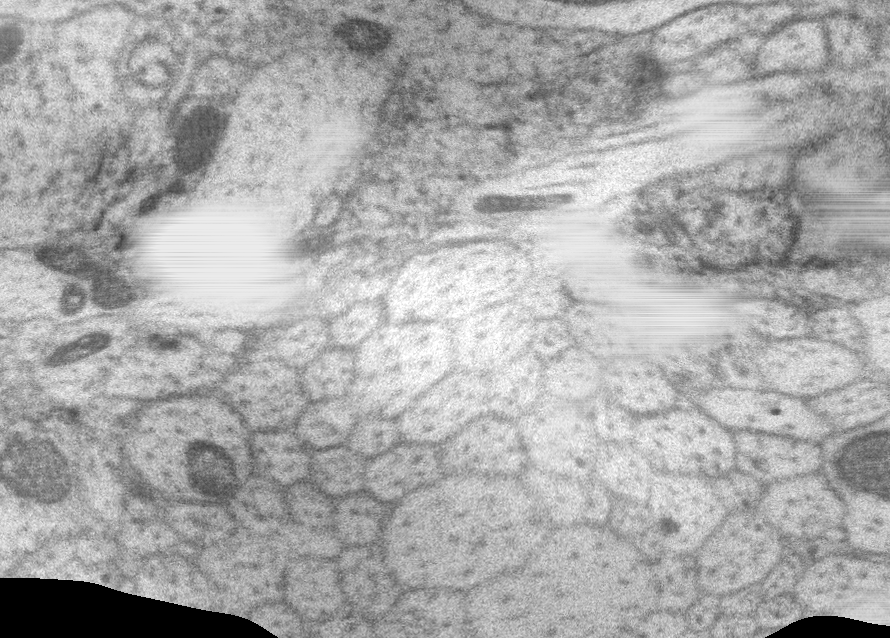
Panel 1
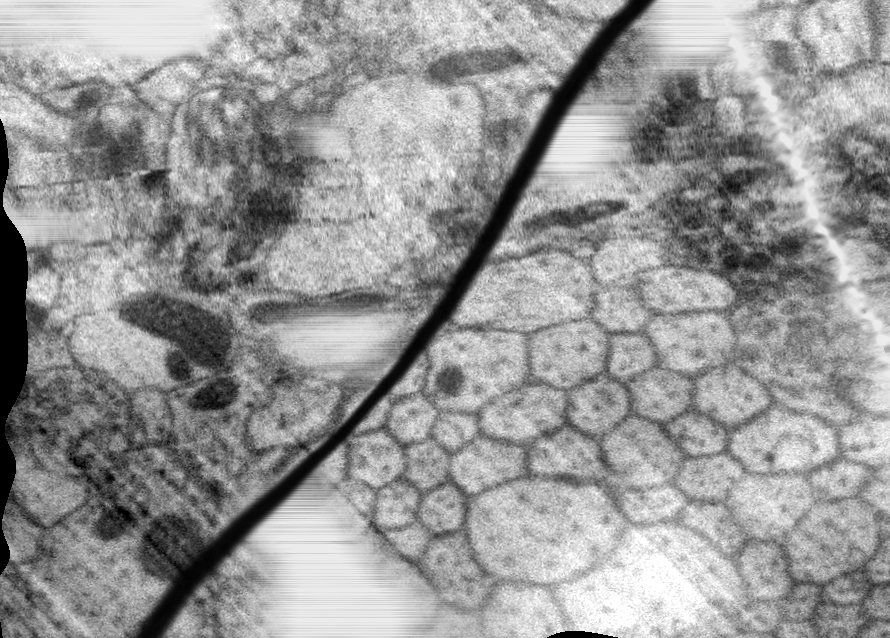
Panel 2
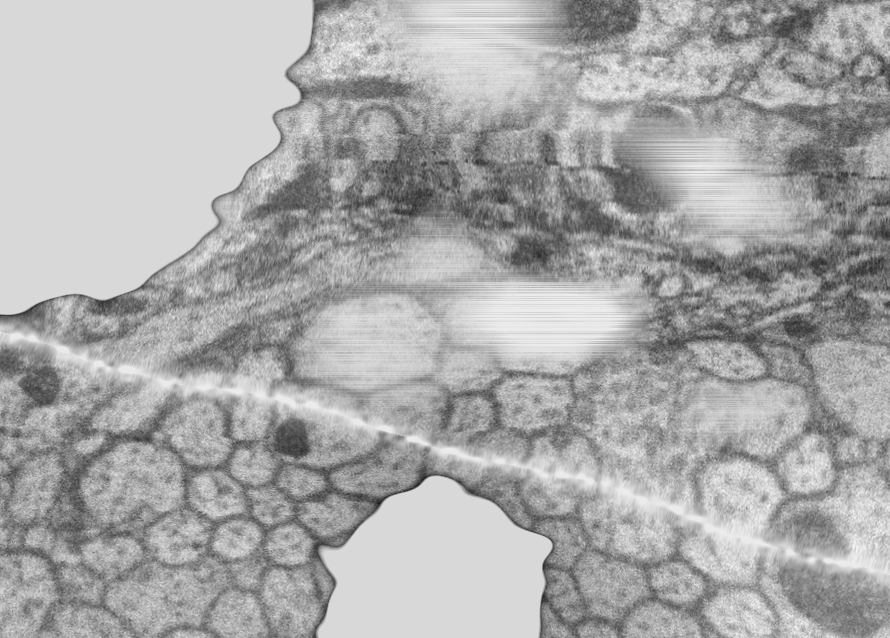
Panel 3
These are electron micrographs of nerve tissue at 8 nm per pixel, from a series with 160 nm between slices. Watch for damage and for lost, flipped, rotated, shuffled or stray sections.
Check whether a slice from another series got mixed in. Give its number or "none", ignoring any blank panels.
none

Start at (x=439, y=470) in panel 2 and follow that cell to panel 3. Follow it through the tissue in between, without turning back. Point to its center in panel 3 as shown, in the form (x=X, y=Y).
(x=271, y=506)

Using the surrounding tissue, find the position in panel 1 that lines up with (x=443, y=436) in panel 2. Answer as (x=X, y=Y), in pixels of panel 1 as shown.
(x=362, y=445)

